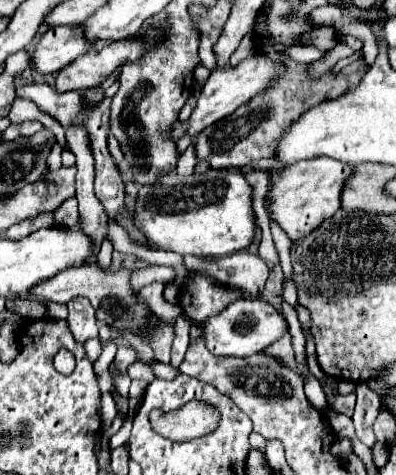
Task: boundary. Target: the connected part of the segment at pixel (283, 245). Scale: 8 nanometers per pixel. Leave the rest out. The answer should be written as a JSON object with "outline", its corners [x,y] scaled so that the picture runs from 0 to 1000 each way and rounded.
{"outline":[[[674,442],[684,493],[702,531],[707,558],[717,577],[717,589],[735,589],[740,583],[740,564],[735,558],[732,524],[737,509],[725,499],[710,478],[687,461],[682,446]]]}

